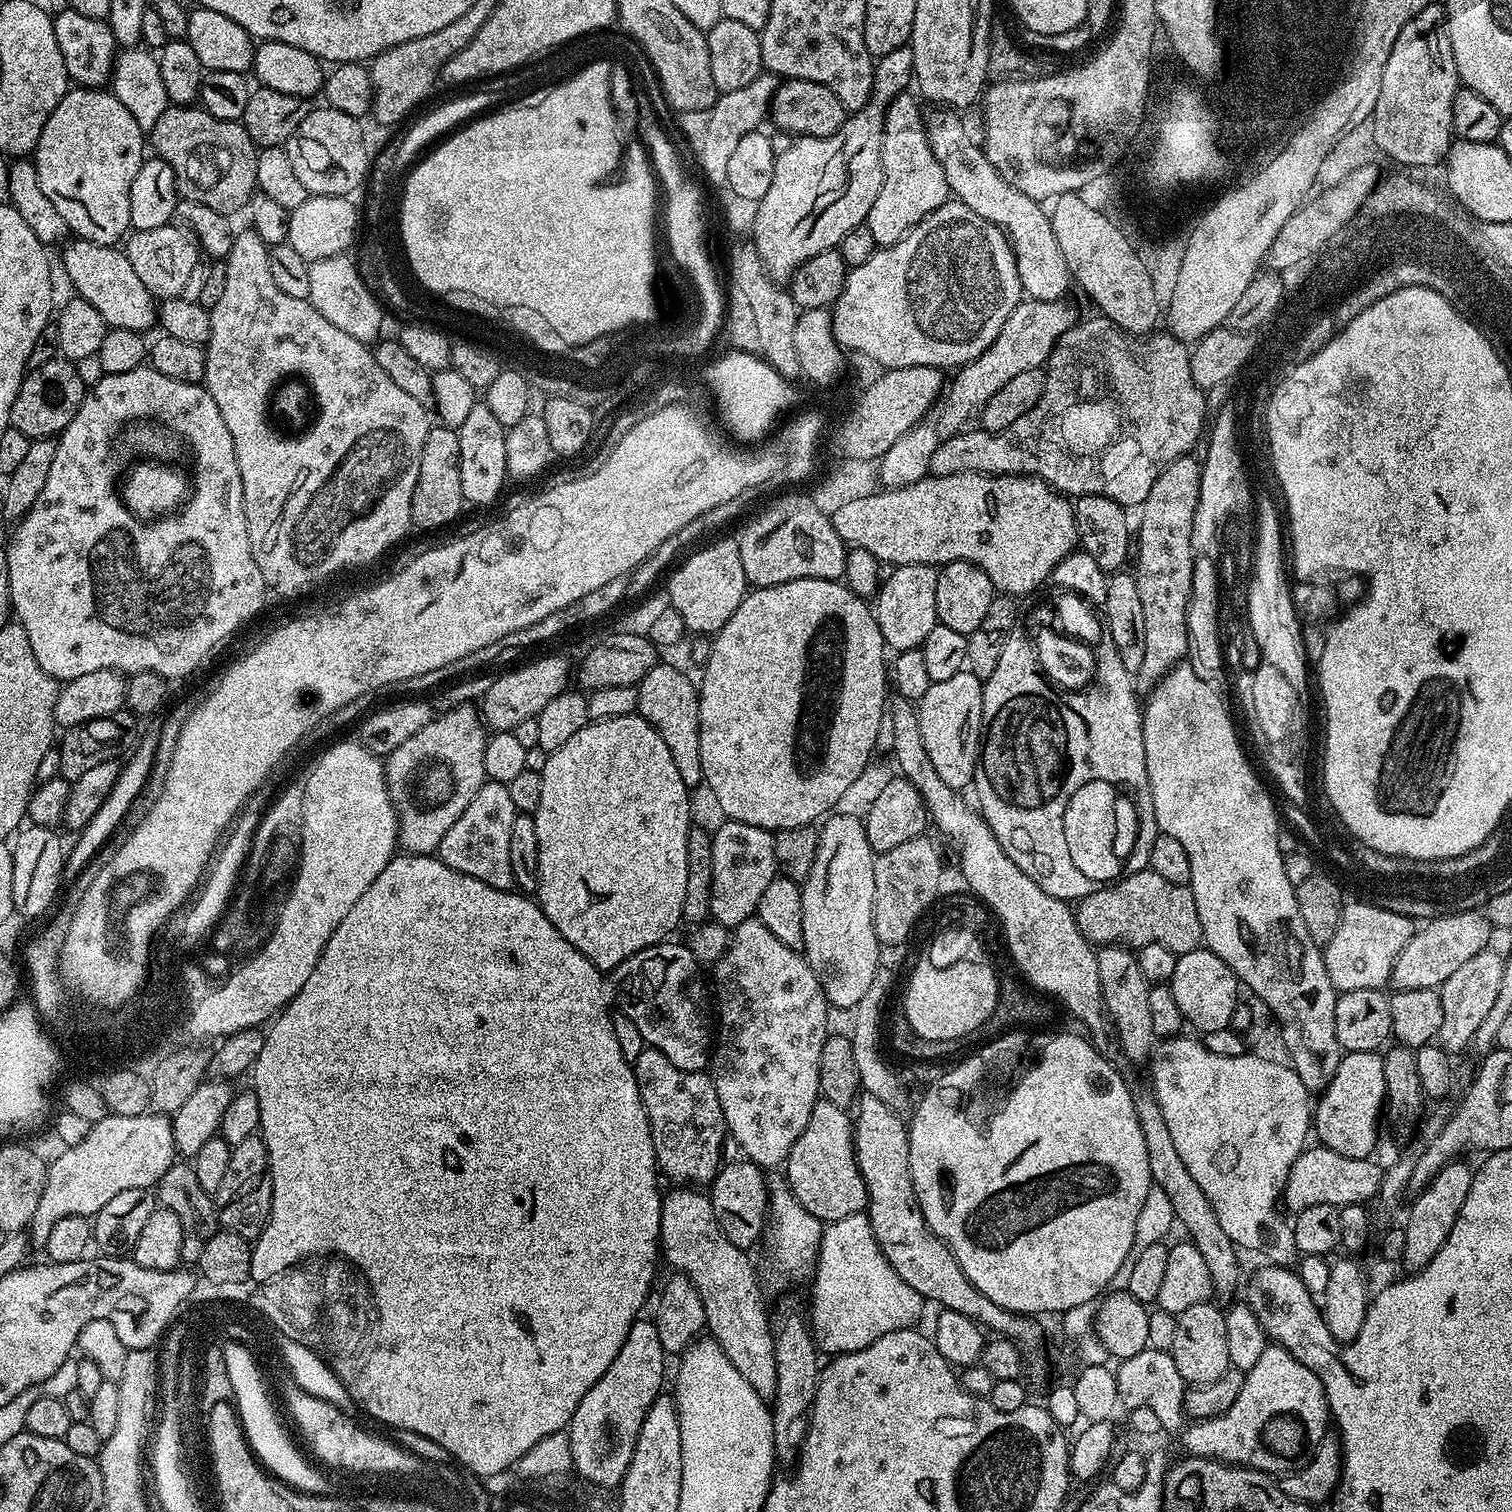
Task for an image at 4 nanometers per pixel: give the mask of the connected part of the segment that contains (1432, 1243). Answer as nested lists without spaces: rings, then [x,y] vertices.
[[[1453,1162],[1442,1170],[1438,1170],[1435,1176],[1421,1192],[1415,1193],[1416,1201],[1412,1204],[1412,1209],[1408,1212],[1408,1221],[1402,1224],[1406,1234],[1406,1246],[1402,1264],[1408,1267],[1409,1273],[1420,1271],[1442,1250],[1442,1242],[1450,1238],[1450,1230],[1454,1230],[1454,1222],[1462,1210],[1462,1202],[1466,1202],[1466,1194],[1470,1194],[1472,1187],[1473,1169],[1470,1170],[1464,1162]]]

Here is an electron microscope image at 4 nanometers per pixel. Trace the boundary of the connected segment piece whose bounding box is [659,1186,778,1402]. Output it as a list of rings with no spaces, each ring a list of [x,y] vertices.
[[[672,1186],[672,1189],[665,1191],[662,1196],[662,1203],[660,1205],[660,1247],[659,1251],[662,1253],[663,1259],[664,1256],[668,1259],[668,1264],[672,1267],[672,1270],[679,1270],[683,1275],[688,1276],[692,1282],[694,1282],[694,1286],[698,1290],[698,1294],[702,1298],[702,1306],[704,1307],[704,1323],[706,1325],[707,1331],[710,1333],[711,1339],[718,1341],[720,1344],[721,1350],[726,1354],[726,1358],[730,1358],[730,1363],[734,1366],[734,1370],[738,1370],[738,1374],[742,1374],[742,1378],[746,1378],[746,1382],[750,1382],[750,1386],[754,1386],[754,1390],[757,1392],[759,1396],[761,1396],[764,1401],[768,1402],[771,1401],[772,1395],[774,1394],[774,1390],[778,1386],[778,1366],[774,1362],[774,1346],[776,1345],[776,1337],[774,1335],[774,1328],[773,1325],[770,1323],[770,1316],[768,1320],[768,1312],[764,1309],[764,1292],[760,1289],[760,1280],[756,1277],[756,1268],[754,1265],[748,1261],[749,1253],[745,1251],[745,1249],[739,1248],[738,1246],[734,1246],[734,1242],[730,1242],[730,1238],[726,1238],[726,1234],[722,1234],[722,1230],[718,1226],[718,1222],[714,1218],[714,1206],[712,1205],[711,1199],[707,1195],[704,1196],[702,1193],[703,1191],[697,1190],[695,1187],[692,1186]]]

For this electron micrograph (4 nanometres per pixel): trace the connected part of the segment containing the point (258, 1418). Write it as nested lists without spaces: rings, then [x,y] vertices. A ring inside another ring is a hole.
[[[232,1341],[227,1342],[223,1352],[240,1424],[243,1426],[244,1433],[251,1437],[260,1455],[267,1460],[267,1465],[273,1468],[277,1479],[291,1488],[324,1491],[328,1483],[320,1480],[320,1476],[316,1476],[316,1472],[312,1472],[312,1468],[308,1468],[296,1452],[293,1452],[291,1445],[294,1441],[293,1437],[287,1429],[284,1430],[285,1425],[282,1420],[272,1420],[272,1412],[268,1412],[268,1404],[264,1404],[264,1392],[260,1389],[259,1373],[253,1367],[250,1352]]]

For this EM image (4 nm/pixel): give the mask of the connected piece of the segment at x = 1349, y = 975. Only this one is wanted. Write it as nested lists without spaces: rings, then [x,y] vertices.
[[[1345,903],[1333,937],[1322,948],[1326,974],[1330,974],[1330,982],[1337,993],[1383,989],[1392,979],[1394,962],[1398,962],[1402,946],[1410,942],[1416,929],[1417,925],[1408,916],[1394,914],[1374,905],[1364,908],[1351,907]]]

